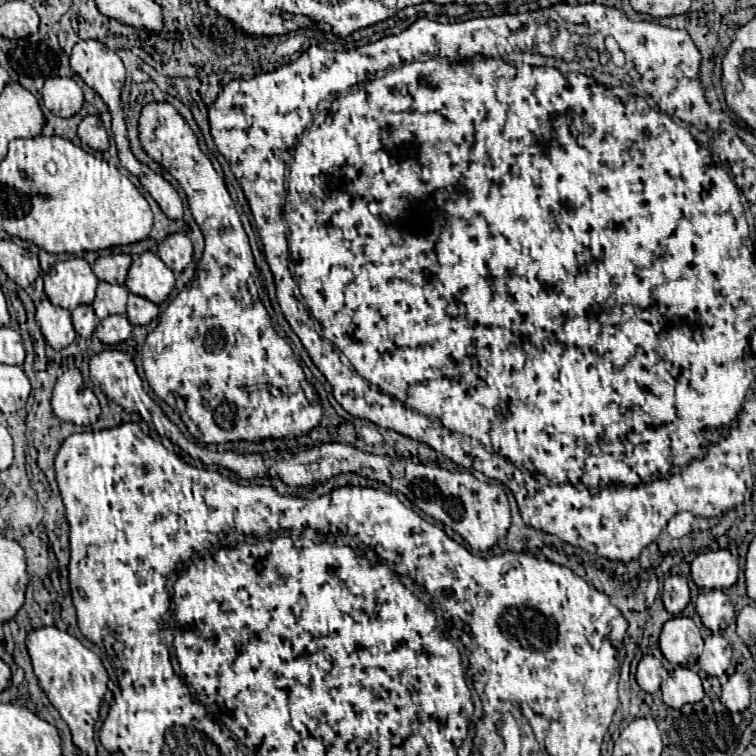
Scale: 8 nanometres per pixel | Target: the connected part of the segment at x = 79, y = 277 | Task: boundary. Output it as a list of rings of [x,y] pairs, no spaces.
[[[68,258],[56,262],[44,276],[44,292],[52,304],[76,308],[76,304],[92,304],[98,278],[84,258]]]

